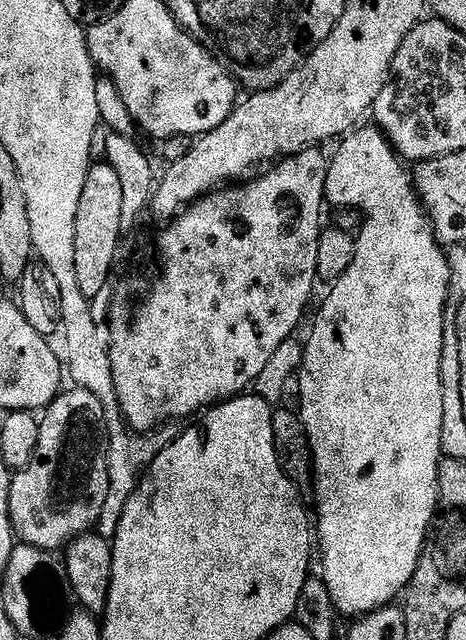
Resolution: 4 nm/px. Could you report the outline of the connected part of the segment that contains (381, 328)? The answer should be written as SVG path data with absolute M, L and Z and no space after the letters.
M370 126L371 128L360 127L358 130L352 131L350 134L342 137L339 149L335 152L335 157L332 155L329 160L329 179L327 181L327 196L336 205L334 206L339 210L358 210L362 213L361 227L357 232L357 247L355 249L355 257L352 264L343 274L339 280L330 285L329 290L331 293L327 296L327 301L319 308L319 313L315 316L315 325L311 328L311 337L305 340L303 347L303 363L302 367L297 372L297 381L299 380L299 405L297 411L303 417L303 425L307 431L307 437L311 443L311 454L313 457L313 493L315 492L315 508L319 511L319 520L317 516L317 556L323 559L323 573L321 579L323 584L329 590L329 594L333 598L336 610L344 617L351 616L350 618L358 618L360 616L367 616L370 612L376 612L379 608L388 607L392 602L398 601L404 595L405 589L410 584L413 574L417 570L417 562L423 553L423 546L427 543L428 535L431 531L431 525L435 519L435 503L439 500L439 462L443 456L443 443L441 442L441 418L445 414L445 406L441 406L441 342L443 341L443 317L448 315L449 297L447 291L449 290L449 262L447 261L447 253L444 245L440 244L435 239L435 230L431 226L431 217L423 211L423 205L419 203L419 194L415 190L413 183L413 176L410 171L407 172L404 161L400 159L394 148L392 148L386 136L379 131L378 127Z

